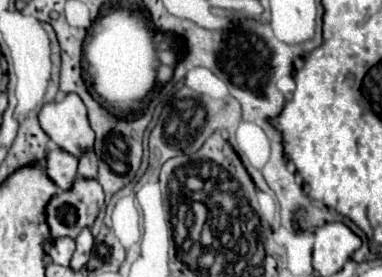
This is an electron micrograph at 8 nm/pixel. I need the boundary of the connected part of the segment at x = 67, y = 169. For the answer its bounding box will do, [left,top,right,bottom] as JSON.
[46,149,78,191]

